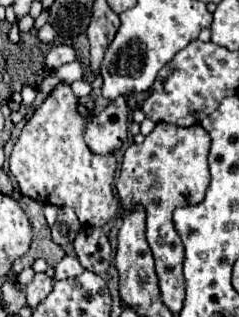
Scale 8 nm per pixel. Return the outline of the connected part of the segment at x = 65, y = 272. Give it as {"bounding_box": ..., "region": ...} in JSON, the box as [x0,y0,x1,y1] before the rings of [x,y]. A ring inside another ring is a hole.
{"bounding_box":[55,255,85,281],"region":[[[65,255],[59,263],[57,263],[57,267],[55,267],[55,279],[59,281],[59,279],[69,279],[69,277],[77,277],[77,275],[81,275],[85,269],[81,267],[81,263],[79,263],[79,259],[75,257],[75,255]]]}

